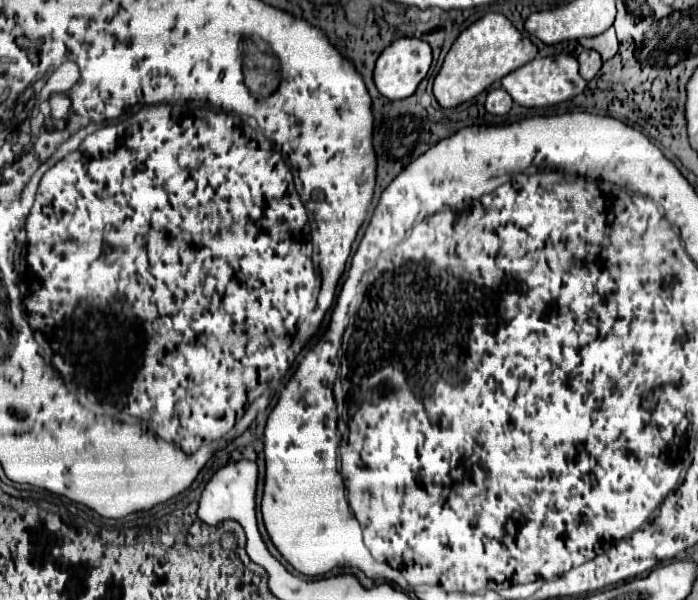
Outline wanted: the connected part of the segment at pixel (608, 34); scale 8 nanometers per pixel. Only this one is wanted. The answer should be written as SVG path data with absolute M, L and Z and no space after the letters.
M610 27L608 31L596 35L596 37L582 37L580 39L580 45L586 47L586 49L594 49L602 55L602 59L610 59L616 55L618 51L618 41L616 41L616 33L614 33L614 27Z

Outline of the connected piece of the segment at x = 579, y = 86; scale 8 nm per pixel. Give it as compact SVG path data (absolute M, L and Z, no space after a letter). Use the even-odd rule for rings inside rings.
M556 55L556 57L536 57L534 61L526 63L522 69L516 69L508 73L502 79L502 87L510 93L514 103L522 107L548 107L562 103L570 97L576 97L584 91L586 81L578 73L578 61L572 55Z

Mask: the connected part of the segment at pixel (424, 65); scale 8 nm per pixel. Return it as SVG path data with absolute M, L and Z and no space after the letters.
M402 37L392 41L378 57L376 61L376 69L374 69L374 81L378 91L388 97L388 99L406 99L410 97L418 83L426 77L428 69L432 63L432 47L422 41L422 39L414 39L414 37Z

